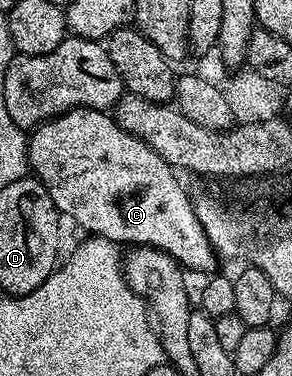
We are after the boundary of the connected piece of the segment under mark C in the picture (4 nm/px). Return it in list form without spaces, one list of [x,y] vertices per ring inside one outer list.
[[[69,109],[67,113],[62,113],[58,117],[51,117],[50,120],[42,122],[37,129],[29,134],[26,156],[33,176],[37,177],[41,181],[42,186],[48,191],[48,195],[52,199],[54,206],[58,208],[59,214],[63,218],[71,217],[80,228],[87,229],[85,231],[87,234],[115,241],[120,247],[134,246],[164,249],[170,256],[176,258],[179,265],[185,267],[187,270],[199,269],[202,275],[210,275],[217,270],[214,268],[220,264],[219,258],[216,256],[214,246],[208,239],[208,235],[204,231],[200,219],[196,219],[196,211],[194,210],[191,194],[189,192],[186,194],[185,187],[178,182],[179,174],[176,172],[174,166],[168,164],[159,153],[152,151],[152,147],[148,147],[148,143],[144,143],[136,135],[124,131],[124,127],[120,127],[109,112],[100,109]]]

